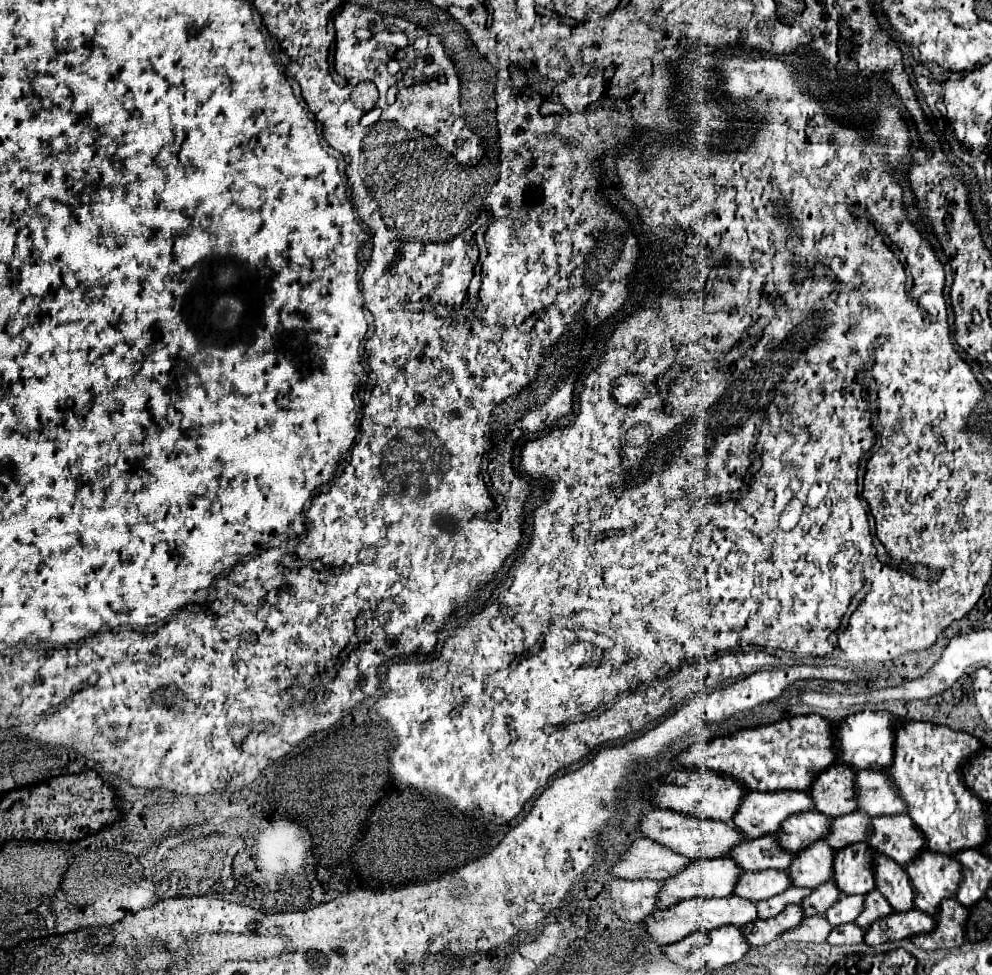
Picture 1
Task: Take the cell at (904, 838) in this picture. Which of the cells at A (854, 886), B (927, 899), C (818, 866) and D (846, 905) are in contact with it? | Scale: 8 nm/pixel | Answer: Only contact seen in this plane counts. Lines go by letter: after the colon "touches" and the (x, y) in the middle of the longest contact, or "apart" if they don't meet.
A: touches (870, 846)
B: touches (916, 858)
C: apart
D: apart

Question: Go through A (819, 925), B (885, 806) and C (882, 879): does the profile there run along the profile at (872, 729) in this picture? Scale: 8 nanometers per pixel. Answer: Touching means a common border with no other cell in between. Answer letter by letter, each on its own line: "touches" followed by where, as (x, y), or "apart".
A: apart
B: touches (871, 769)
C: apart

